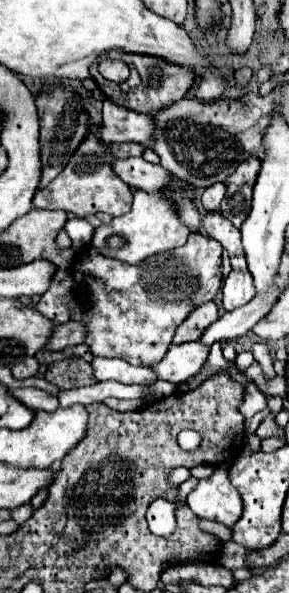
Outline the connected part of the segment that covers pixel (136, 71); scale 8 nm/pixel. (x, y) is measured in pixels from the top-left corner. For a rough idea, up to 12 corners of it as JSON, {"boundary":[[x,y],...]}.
{"boundary":[[108,52],[130,66],[122,84],[90,74],[114,104],[154,114],[182,100],[192,68],[158,56]]}

